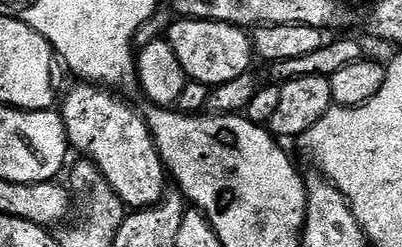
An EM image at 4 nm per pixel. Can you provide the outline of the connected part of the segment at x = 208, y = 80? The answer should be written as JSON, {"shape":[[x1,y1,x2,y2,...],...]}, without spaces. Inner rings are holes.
{"shape":[[186,18,172,21,165,32,165,39,169,46,173,46,173,54,177,54,177,62,181,62,181,70,185,70,188,80,214,86,233,82,233,78,241,78,252,71,251,60,256,59,253,40,238,24]]}

